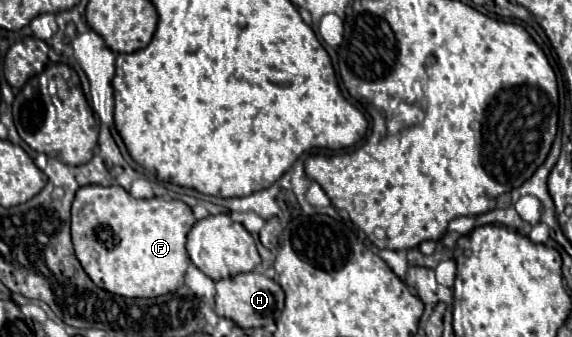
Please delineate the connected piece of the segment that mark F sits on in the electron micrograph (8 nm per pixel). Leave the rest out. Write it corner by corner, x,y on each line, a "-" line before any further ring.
84,186
72,204
76,258
92,282
112,294
154,298
178,290
190,266
186,234
196,218
182,200
136,200
122,186

